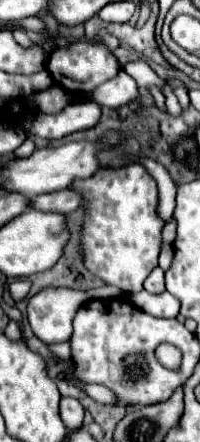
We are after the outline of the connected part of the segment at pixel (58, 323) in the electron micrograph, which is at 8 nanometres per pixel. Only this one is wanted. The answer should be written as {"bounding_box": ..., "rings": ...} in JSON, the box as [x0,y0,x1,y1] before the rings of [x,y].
{"bounding_box":[27,286,121,344],"rings":[[[101,286],[95,290],[73,290],[73,288],[47,288],[43,292],[39,292],[37,296],[33,296],[29,300],[27,306],[27,314],[29,314],[29,324],[33,334],[43,342],[43,344],[61,344],[67,342],[73,334],[73,318],[77,308],[85,302],[85,300],[93,300],[93,298],[117,298],[121,294],[119,288],[115,286]]]}

